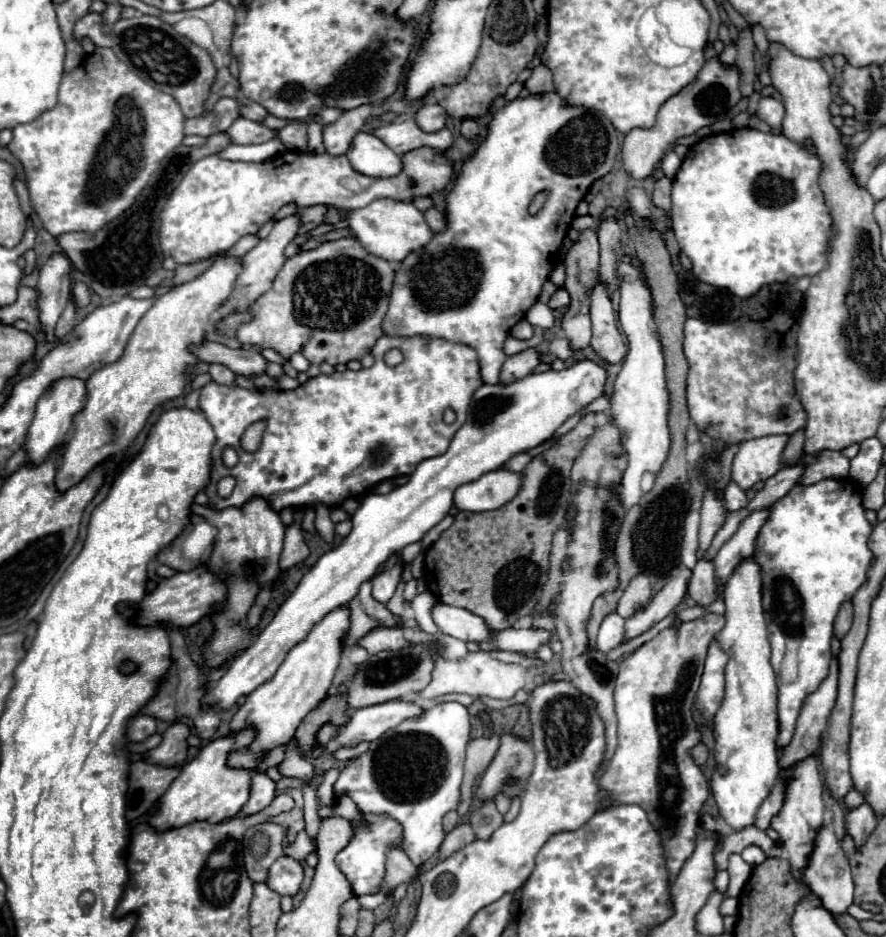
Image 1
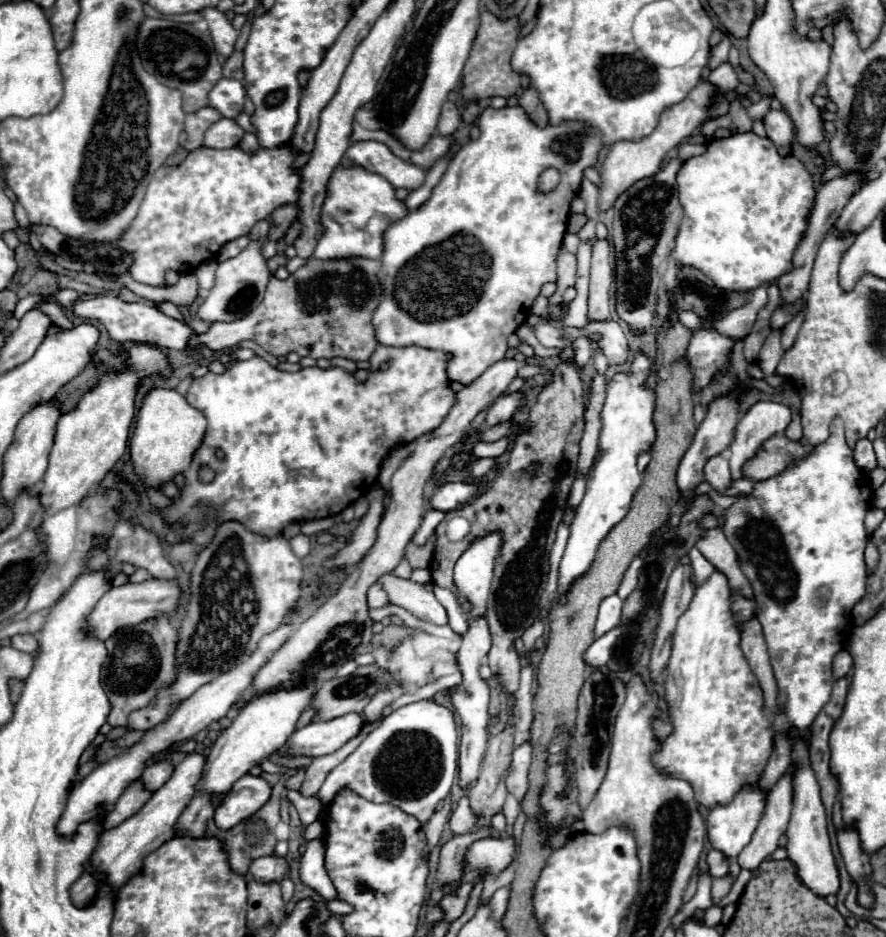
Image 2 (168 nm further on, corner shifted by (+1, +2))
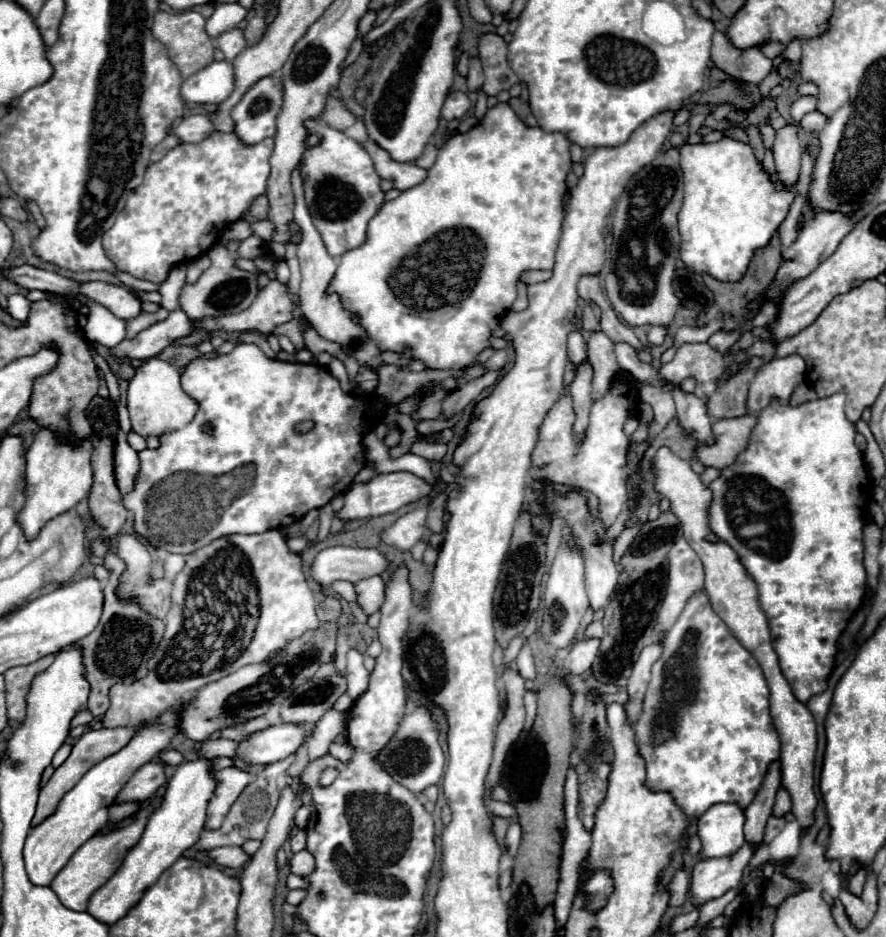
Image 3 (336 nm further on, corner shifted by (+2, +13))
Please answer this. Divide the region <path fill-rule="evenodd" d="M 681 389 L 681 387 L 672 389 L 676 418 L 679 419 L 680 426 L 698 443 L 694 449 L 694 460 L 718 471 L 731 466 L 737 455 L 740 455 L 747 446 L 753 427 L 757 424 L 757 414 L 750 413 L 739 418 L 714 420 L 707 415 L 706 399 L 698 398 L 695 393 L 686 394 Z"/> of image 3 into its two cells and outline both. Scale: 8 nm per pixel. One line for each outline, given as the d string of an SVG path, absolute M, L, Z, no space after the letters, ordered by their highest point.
M681 387L672 389L672 396L676 405L676 418L679 419L680 426L689 435L692 435L697 443L712 444L712 418L707 415L706 399L698 398L695 393L686 394L681 389Z
M757 414L731 419L712 419L712 444L696 444L694 460L703 466L715 468L718 471L727 468L735 462L737 455L744 450L757 424Z

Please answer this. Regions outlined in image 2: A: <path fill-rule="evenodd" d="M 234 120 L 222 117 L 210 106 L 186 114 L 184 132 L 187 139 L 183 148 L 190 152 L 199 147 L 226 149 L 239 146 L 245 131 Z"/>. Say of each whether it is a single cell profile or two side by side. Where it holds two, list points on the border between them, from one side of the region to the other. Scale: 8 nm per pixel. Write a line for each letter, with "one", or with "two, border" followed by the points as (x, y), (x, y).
A: two, border (223, 117), (203, 134), (203, 146)

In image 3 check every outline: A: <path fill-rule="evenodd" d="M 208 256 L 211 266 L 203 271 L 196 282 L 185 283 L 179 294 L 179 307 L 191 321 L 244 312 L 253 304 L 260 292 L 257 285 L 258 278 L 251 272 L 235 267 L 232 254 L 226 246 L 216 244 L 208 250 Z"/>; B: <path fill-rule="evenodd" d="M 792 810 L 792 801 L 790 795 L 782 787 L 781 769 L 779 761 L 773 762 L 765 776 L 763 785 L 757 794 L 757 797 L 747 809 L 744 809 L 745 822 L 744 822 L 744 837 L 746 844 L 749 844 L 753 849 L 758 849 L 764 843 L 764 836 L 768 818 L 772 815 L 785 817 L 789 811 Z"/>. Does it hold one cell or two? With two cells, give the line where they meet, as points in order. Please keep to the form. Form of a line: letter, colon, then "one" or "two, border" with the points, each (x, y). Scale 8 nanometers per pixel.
A: one
B: two, border (781, 787), (775, 793), (772, 808), (773, 814)

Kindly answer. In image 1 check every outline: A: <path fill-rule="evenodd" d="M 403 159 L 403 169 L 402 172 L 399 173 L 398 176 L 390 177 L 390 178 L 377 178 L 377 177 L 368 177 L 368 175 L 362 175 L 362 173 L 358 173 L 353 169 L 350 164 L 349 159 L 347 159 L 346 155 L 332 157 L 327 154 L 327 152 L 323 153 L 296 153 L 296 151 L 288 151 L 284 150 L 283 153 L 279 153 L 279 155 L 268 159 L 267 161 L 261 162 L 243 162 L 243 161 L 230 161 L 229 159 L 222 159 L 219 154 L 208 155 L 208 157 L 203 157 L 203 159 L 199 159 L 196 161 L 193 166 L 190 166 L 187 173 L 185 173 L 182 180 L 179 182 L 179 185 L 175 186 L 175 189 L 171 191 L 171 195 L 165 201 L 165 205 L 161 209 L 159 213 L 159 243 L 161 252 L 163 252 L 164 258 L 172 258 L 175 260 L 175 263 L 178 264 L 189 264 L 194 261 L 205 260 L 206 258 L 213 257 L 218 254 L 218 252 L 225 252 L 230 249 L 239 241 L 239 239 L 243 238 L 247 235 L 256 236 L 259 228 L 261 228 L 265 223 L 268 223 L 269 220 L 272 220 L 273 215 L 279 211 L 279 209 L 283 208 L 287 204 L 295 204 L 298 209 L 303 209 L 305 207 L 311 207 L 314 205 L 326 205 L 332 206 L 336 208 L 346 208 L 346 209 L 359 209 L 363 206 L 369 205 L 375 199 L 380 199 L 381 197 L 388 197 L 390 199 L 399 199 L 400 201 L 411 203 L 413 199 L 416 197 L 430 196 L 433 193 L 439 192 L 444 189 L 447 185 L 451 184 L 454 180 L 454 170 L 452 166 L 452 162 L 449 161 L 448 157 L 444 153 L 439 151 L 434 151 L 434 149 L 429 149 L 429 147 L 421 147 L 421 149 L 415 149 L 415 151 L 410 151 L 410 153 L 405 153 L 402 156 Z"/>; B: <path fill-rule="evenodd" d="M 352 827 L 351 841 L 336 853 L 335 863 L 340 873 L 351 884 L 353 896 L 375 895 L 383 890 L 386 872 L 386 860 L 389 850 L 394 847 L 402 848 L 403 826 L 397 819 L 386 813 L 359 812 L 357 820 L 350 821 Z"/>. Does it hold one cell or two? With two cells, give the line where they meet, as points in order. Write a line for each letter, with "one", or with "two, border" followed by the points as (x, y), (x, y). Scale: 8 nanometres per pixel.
A: one
B: one

